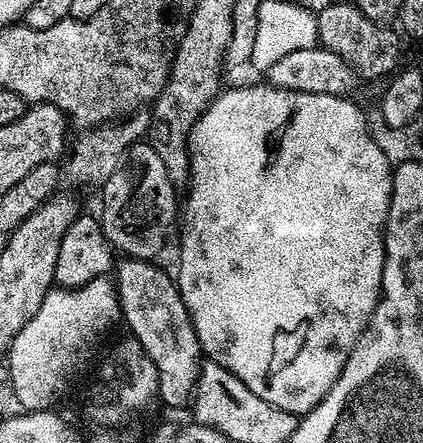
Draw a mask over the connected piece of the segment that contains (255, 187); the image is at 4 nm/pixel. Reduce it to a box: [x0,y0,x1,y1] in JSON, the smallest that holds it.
[176,83,394,415]

